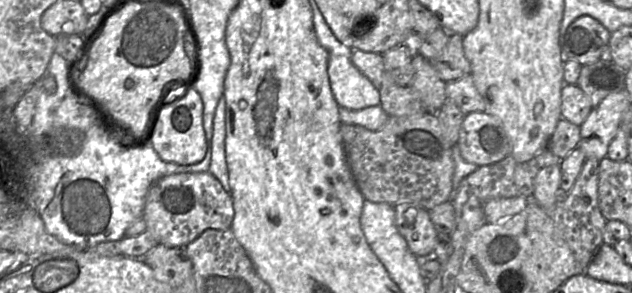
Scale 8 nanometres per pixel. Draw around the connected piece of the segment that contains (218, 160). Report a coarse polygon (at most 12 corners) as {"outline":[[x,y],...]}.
{"outline":[[225,98],[213,122],[209,172],[231,196],[225,160]]}

